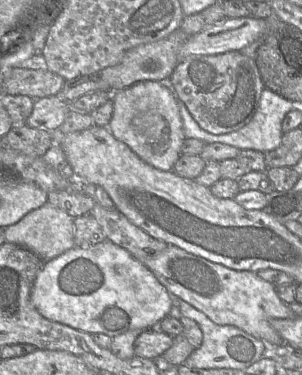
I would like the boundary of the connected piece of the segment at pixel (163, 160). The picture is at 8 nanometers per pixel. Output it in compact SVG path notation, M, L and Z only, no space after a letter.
M141 81L111 93L113 114L108 125L112 135L151 166L170 171L181 155L185 140L178 99L167 82Z

